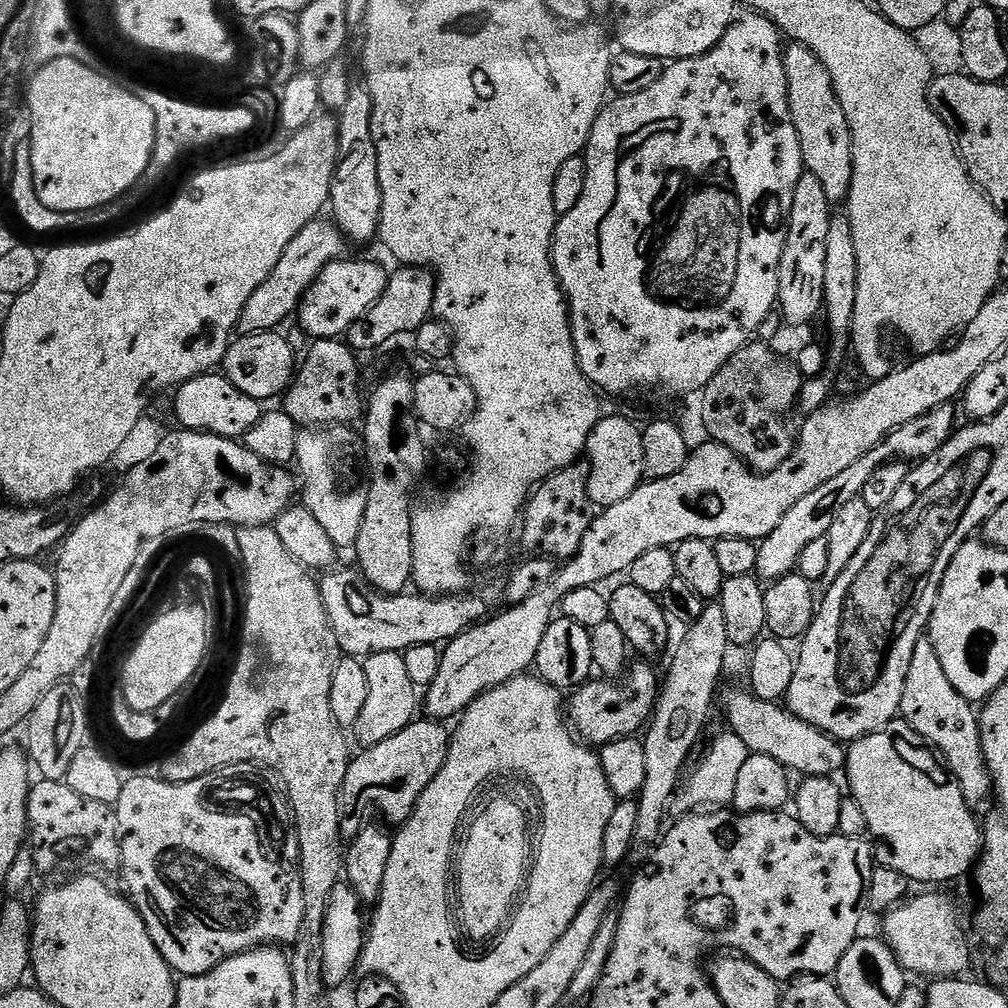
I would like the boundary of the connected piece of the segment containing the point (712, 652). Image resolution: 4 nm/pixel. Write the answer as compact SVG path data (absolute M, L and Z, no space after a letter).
M718 602L705 605L702 617L685 631L687 632L679 644L672 662L668 668L666 680L662 682L659 694L657 695L656 707L653 708L653 715L645 731L643 741L646 750L646 782L643 783L643 790L637 797L638 819L635 830L636 841L639 845L655 845L663 833L664 818L676 792L679 791L686 767L684 768L690 752L695 748L704 726L710 716L712 704L716 702L719 691L718 684L724 668L726 654L730 651L729 635L726 634L726 618L723 617L722 608Z

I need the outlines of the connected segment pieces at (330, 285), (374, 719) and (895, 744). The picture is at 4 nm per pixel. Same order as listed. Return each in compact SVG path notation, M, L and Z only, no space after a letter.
M341 258L330 262L318 274L318 278L306 290L298 309L298 321L317 340L334 340L343 337L382 298L382 290L388 285L389 269L372 260L348 260Z
M379 652L367 657L363 666L367 683L366 703L358 722L354 722L350 729L354 740L356 735L361 749L373 748L378 746L378 742L386 742L386 738L394 738L394 734L413 723L418 716L418 689L414 682L410 682L410 674L401 653Z
M893 722L888 725L887 729L882 732L872 732L868 736L864 736L861 740L851 741L850 747L847 749L847 765L848 772L848 788L851 799L858 802L858 806L862 806L863 812L866 813L866 822L868 823L868 831L874 837L877 836L886 847L892 852L879 853L878 860L883 867L890 870L898 870L898 874L902 874L913 885L928 884L924 886L944 886L947 880L956 880L959 876L964 876L975 869L980 853L984 850L984 833L982 831L981 821L976 821L977 813L968 807L966 798L962 794L962 786L958 786L958 782L952 777L952 771L948 769L948 763L943 754L940 753L933 744L930 744L926 738L922 738L922 734L918 734L909 724L903 722Z

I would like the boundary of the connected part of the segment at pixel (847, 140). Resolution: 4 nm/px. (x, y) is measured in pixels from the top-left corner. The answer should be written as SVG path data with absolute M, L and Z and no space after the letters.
M789 43L784 49L784 65L788 78L788 101L794 130L798 130L798 142L802 146L802 158L807 172L814 174L826 190L828 201L840 206L847 201L852 189L854 154L852 153L852 131L842 110L842 102L834 90L830 70L804 44Z

